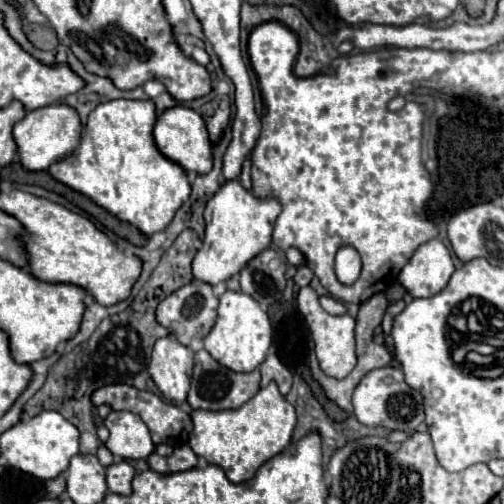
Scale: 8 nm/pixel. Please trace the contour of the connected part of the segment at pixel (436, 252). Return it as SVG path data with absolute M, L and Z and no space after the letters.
M439 239L425 241L399 273L399 283L413 297L431 297L445 289L455 271L449 249Z

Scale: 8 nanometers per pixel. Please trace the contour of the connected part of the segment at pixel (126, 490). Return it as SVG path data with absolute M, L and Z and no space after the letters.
M117 461L111 467L107 467L107 487L111 493L129 495L133 477L135 477L135 469L127 461Z

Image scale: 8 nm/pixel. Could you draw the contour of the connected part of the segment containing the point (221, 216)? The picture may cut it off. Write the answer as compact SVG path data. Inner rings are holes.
M229 179L221 189L207 201L205 207L205 235L203 247L195 253L193 259L193 277L211 285L227 281L231 275L239 273L251 257L259 255L271 245L271 233L277 215L281 213L281 203L277 197L255 197L253 191L247 191L239 179Z

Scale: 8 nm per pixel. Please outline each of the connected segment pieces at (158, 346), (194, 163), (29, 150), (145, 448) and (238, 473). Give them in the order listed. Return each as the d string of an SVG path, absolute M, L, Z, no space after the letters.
M171 335L155 341L149 363L149 375L167 401L181 405L187 399L191 373L193 351L189 347L181 345Z
M177 105L177 107L171 107L171 109L163 111L157 117L157 123L155 123L155 129L153 129L153 139L155 139L157 149L167 159L181 165L185 171L195 171L197 175L205 175L205 173L211 171L211 167L213 167L211 141L209 141L207 129L203 125L203 119L193 109Z
M63 103L29 111L25 115L25 119L21 119L13 127L13 139L17 145L17 153L19 153L21 165L27 171L45 171L51 163L73 153L75 147L79 145L79 135L81 135L79 115L75 113L75 109L71 109L69 105L63 105Z
M111 411L105 419L109 439L105 447L121 459L147 459L155 449L151 433L139 415L131 411Z
M271 381L267 387L259 389L253 399L237 409L193 409L191 419L193 433L189 437L189 447L195 455L207 459L207 463L223 467L229 481L243 483L249 481L265 461L289 447L295 429L295 407L285 401L275 381Z

